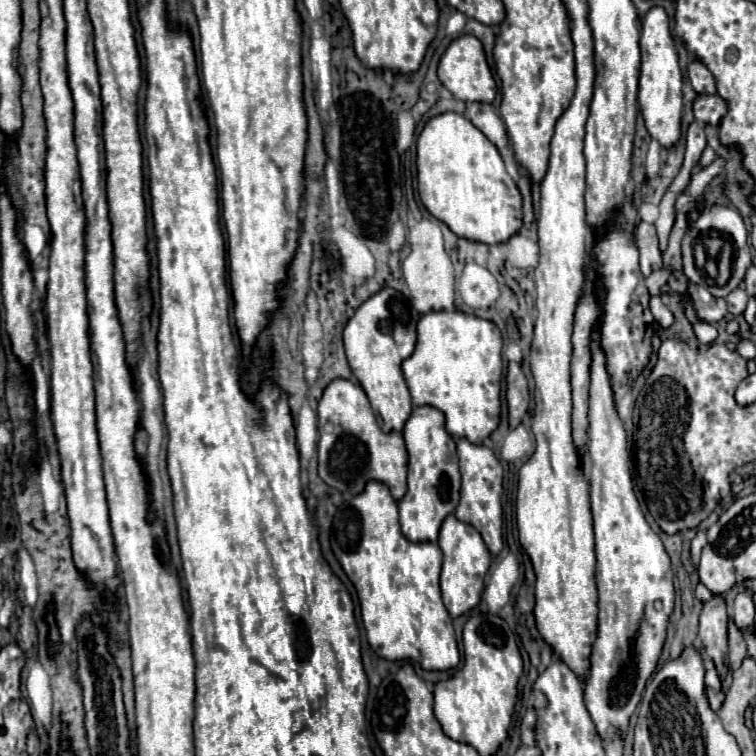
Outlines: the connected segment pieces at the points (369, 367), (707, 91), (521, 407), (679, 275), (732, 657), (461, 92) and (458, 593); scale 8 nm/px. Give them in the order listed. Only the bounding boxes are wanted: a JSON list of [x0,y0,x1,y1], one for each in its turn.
[[343,289,417,433],[687,61,715,95],[507,361,529,429],[668,271,688,294],[729,617,747,669],[437,35,497,103],[439,515,491,619]]

